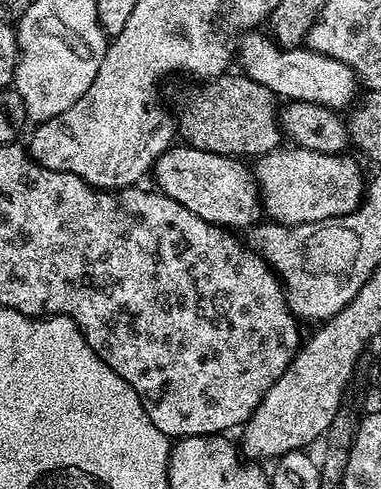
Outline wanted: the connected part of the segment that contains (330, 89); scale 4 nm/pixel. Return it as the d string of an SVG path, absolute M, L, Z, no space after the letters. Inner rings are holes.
M252 29L238 40L237 63L243 66L240 67L242 74L265 85L265 89L269 89L283 101L300 99L336 109L347 109L352 106L356 98L355 82L357 83L353 68L310 49L284 49L270 34L263 32L262 35L261 32L262 30Z

